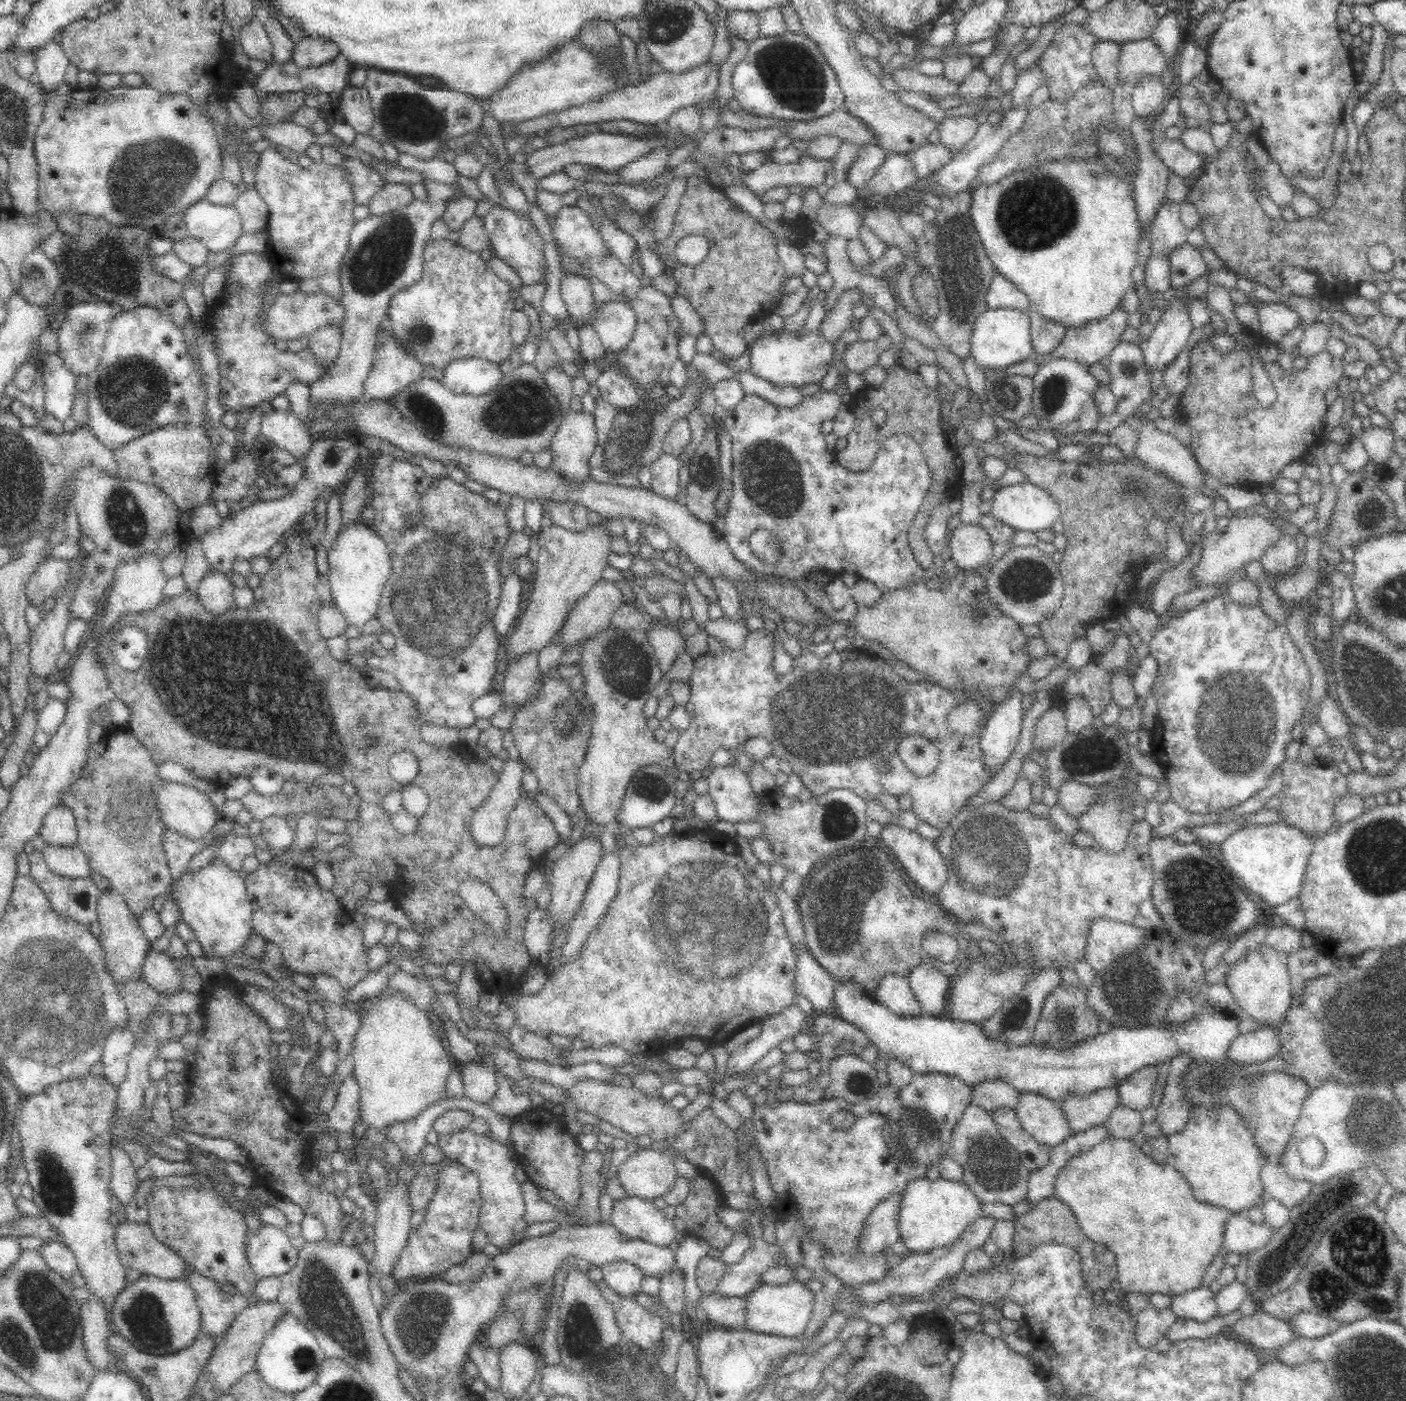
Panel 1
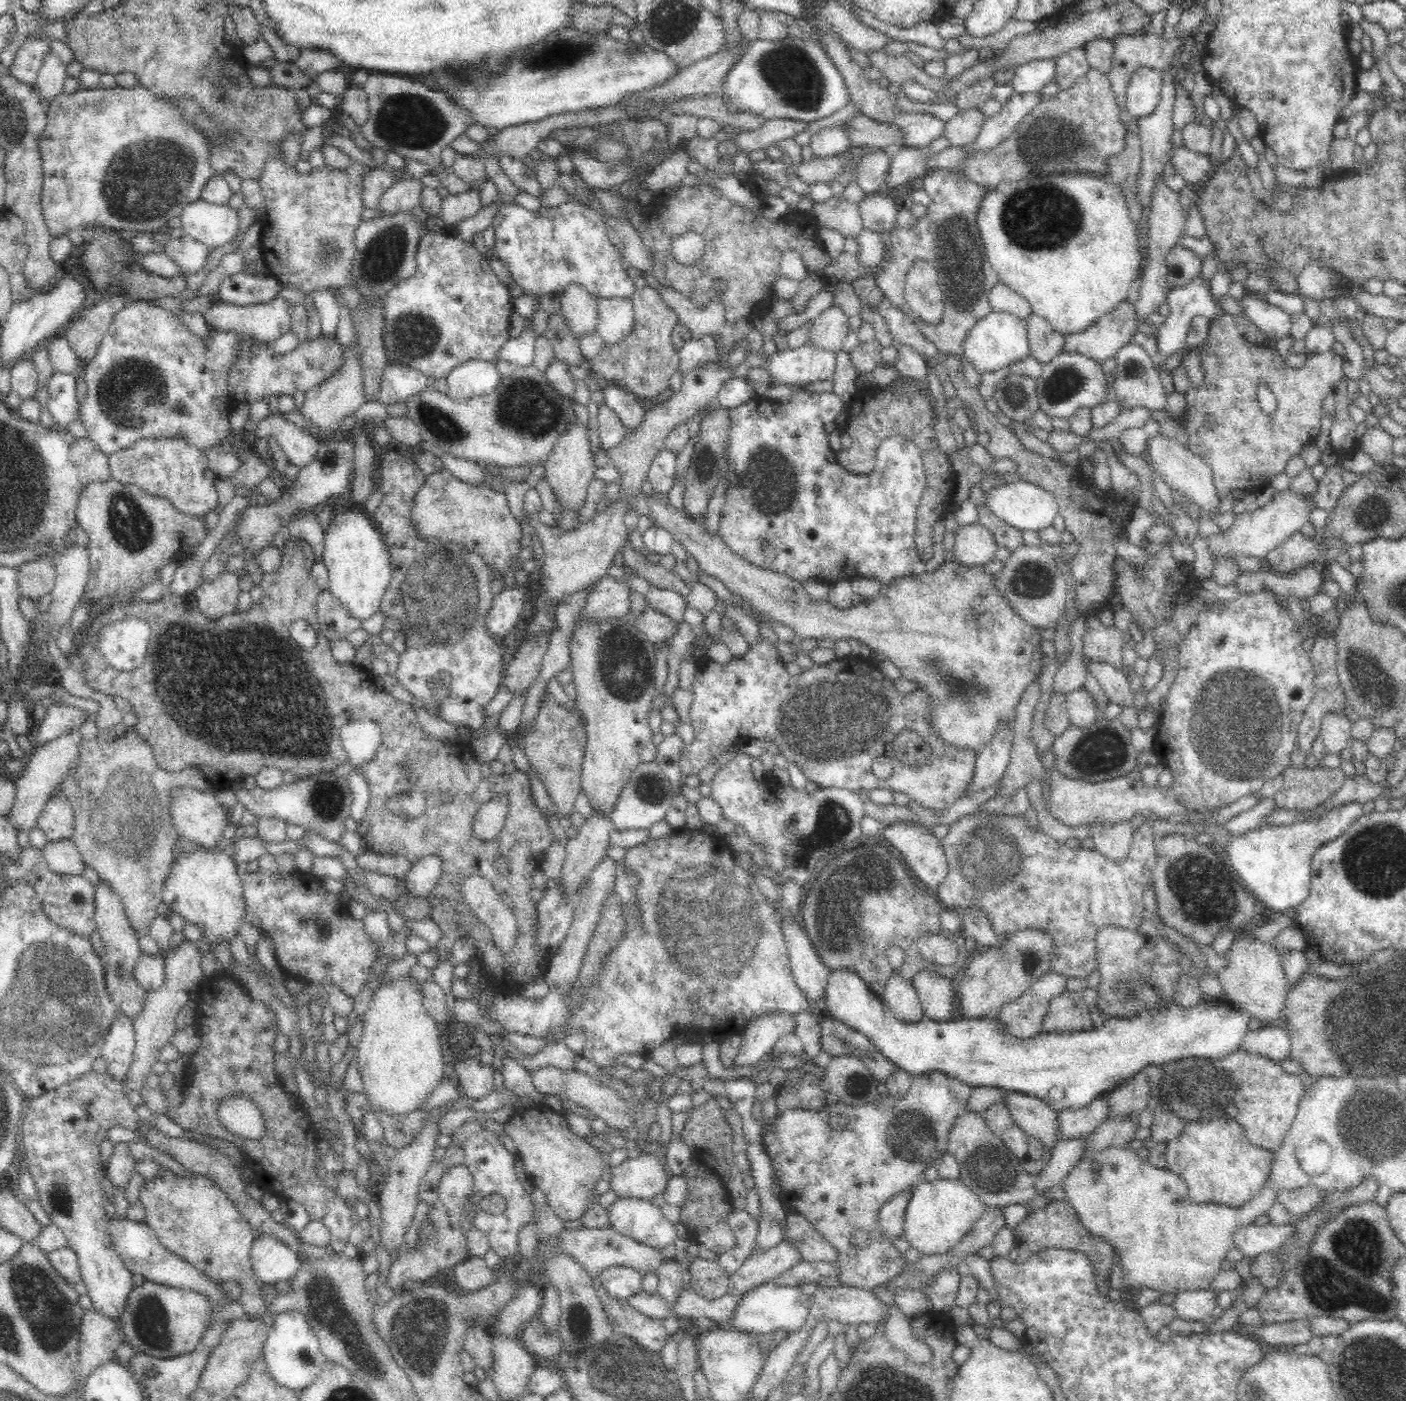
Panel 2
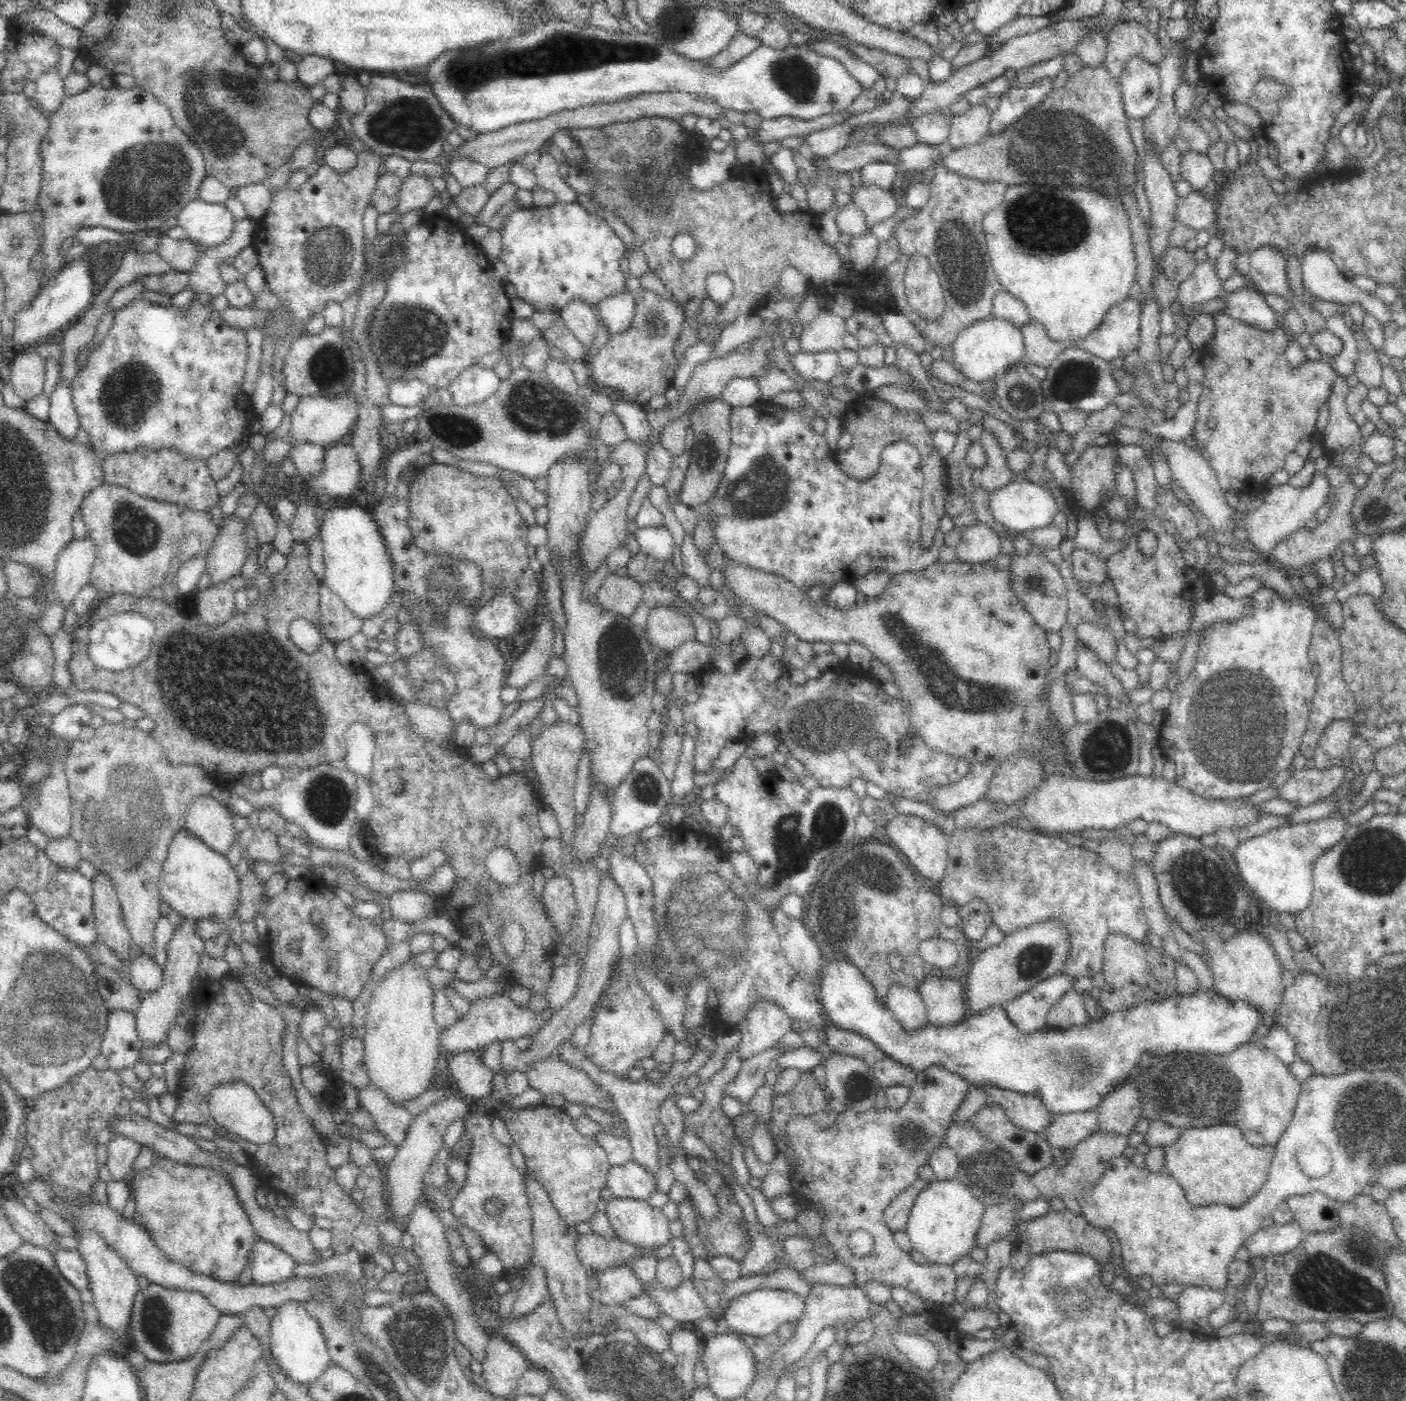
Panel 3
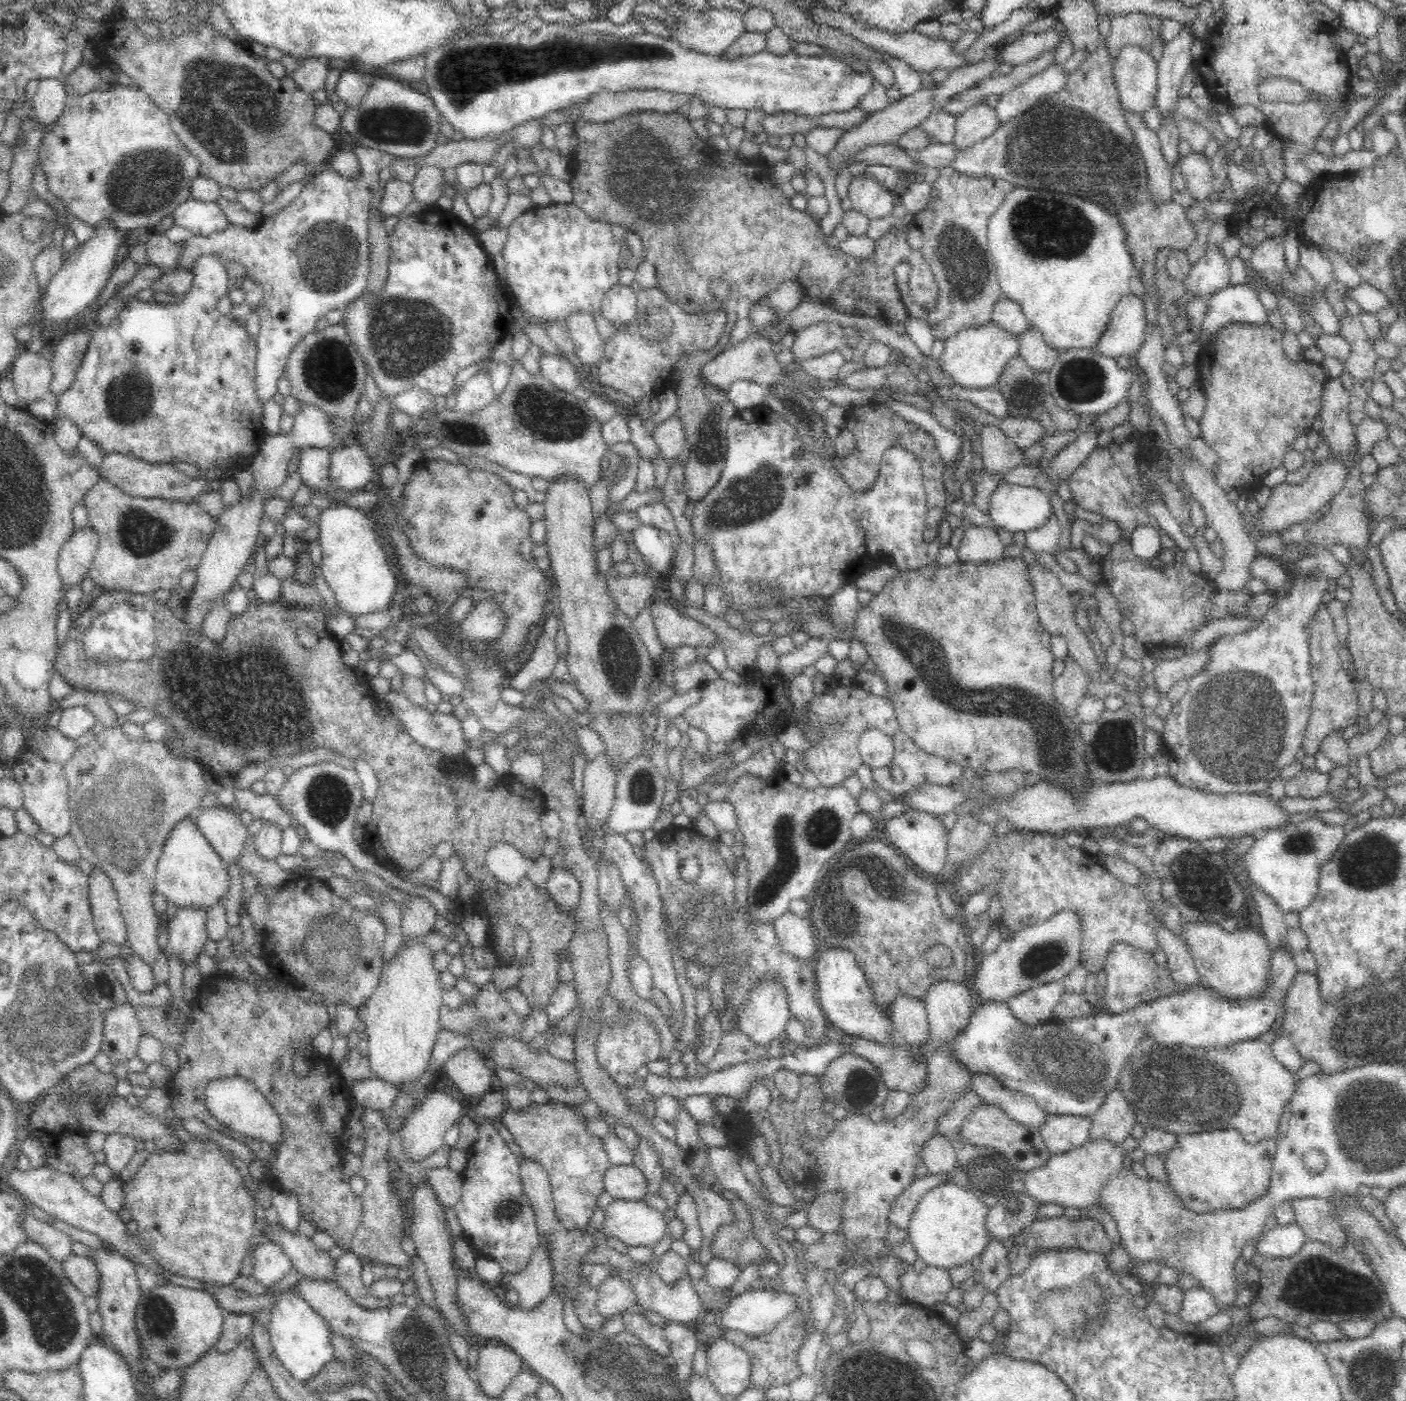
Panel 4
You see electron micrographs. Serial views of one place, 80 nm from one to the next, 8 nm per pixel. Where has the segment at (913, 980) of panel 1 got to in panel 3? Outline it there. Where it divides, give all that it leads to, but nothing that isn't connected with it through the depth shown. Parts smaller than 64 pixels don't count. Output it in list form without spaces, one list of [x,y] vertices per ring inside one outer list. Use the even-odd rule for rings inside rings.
[[[928,976],[919,988],[927,1008],[927,1022],[936,1028],[951,1027],[969,1015],[965,986],[959,979],[940,979]]]

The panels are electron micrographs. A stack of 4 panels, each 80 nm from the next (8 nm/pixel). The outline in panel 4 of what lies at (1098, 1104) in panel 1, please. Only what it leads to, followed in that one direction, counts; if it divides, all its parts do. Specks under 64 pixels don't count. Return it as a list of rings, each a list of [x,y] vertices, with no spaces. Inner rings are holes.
[[[1047,1115],[1039,1131],[1050,1156],[1061,1155],[1086,1144],[1090,1120],[1090,1117],[1082,1116]]]

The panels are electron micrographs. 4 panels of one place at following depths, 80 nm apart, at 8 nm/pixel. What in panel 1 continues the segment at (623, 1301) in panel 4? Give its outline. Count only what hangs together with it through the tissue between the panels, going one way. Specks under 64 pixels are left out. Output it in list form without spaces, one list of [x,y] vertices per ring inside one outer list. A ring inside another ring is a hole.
[[[613,1262],[602,1268],[602,1281],[617,1296],[632,1298],[641,1292],[644,1274],[630,1262]]]

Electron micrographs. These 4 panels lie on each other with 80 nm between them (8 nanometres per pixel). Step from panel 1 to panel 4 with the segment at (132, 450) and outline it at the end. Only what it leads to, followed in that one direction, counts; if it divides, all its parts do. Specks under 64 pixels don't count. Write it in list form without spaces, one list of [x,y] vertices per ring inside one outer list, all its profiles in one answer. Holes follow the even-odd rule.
[[[122,454],[106,455],[102,468],[98,471],[102,479],[108,480],[120,491],[128,496],[138,498],[165,498],[166,500],[176,500],[184,503],[194,503],[194,498],[200,494],[208,493],[206,477],[200,479],[191,478],[185,473],[178,472],[172,463],[150,464],[136,458],[129,458]]]

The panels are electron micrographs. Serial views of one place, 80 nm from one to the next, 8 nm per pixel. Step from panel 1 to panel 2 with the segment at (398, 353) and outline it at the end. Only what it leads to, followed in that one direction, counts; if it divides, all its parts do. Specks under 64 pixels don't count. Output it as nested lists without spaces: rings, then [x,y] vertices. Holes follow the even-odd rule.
[[[387,364],[380,401],[384,404],[408,404],[412,398],[424,394],[428,390],[427,385],[427,378],[418,370],[397,366],[397,364]]]

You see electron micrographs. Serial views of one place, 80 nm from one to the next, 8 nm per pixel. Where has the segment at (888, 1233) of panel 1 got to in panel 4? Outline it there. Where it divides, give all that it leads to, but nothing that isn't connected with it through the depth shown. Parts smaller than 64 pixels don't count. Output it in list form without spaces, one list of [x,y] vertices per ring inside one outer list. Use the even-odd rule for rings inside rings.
[[[927,1172],[922,1178],[913,1179],[892,1203],[888,1213],[889,1222],[900,1230],[906,1231],[919,1200],[930,1192],[930,1189],[948,1182],[950,1182],[949,1175],[942,1173],[930,1174]]]

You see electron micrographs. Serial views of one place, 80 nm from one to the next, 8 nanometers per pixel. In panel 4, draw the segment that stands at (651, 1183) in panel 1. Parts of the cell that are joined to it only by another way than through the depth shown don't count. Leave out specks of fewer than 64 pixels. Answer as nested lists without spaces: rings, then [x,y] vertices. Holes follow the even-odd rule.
[[[612,1165],[603,1175],[603,1189],[614,1201],[642,1201],[646,1192],[646,1179],[634,1165]]]

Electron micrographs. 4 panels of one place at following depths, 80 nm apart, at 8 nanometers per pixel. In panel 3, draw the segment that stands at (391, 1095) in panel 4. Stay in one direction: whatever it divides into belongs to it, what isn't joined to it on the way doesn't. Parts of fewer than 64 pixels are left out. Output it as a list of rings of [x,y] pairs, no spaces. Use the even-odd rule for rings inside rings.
[[[370,1082],[357,1090],[357,1098],[360,1106],[370,1112],[373,1122],[385,1134],[388,1142],[399,1145],[406,1136],[408,1124],[412,1122],[414,1114],[408,1113],[397,1102],[392,1102],[382,1089],[378,1089]]]

